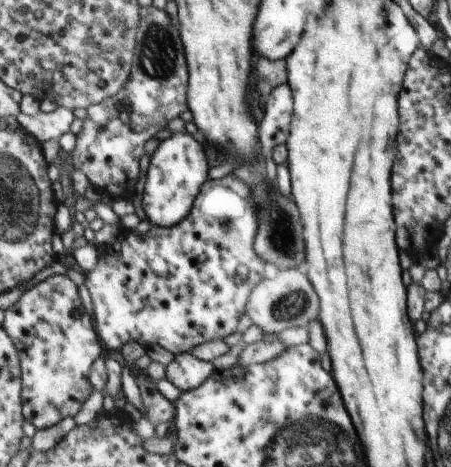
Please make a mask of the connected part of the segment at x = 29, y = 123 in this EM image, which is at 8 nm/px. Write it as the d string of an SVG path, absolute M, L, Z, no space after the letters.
M60 106L51 113L38 112L34 116L28 116L21 112L17 116L21 128L41 144L46 141L58 141L62 134L70 131L74 118L71 110Z

